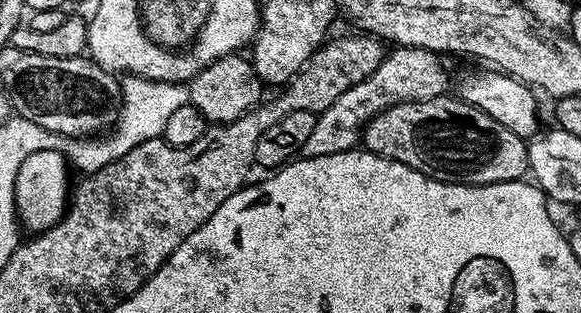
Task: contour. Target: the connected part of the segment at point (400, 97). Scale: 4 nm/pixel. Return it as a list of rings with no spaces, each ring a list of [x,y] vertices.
[[[392,47],[384,55],[381,66],[377,66],[377,70],[369,74],[369,78],[345,90],[345,94],[341,94],[341,98],[337,98],[333,106],[316,115],[315,125],[305,142],[302,155],[324,156],[352,151],[360,143],[364,124],[369,123],[385,109],[395,104],[428,100],[444,95],[448,91],[447,68],[439,60],[442,60],[440,53],[430,52],[424,48]]]

